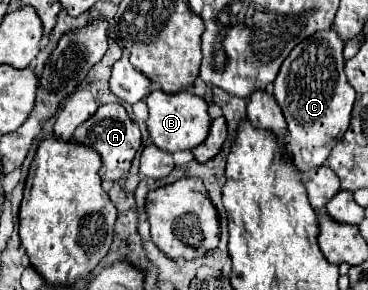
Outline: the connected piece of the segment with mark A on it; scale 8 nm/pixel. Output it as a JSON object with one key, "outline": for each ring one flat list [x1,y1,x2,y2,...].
{"outline":[[103,104,97,108,97,112,87,122,83,122,75,130,73,142,97,150,101,154,101,160,103,160,101,178,105,182,117,182,117,180,127,176,131,162,133,162,133,158,141,146,141,134,139,134,137,124,129,118,127,110,121,104]]}

